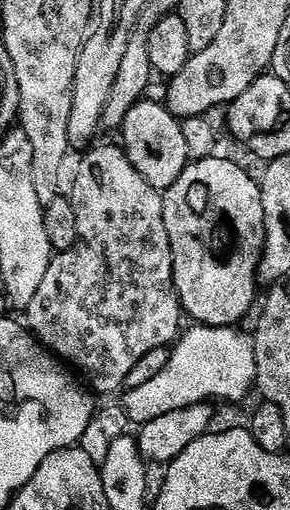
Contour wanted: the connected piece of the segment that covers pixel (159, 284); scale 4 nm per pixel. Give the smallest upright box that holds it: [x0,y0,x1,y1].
[25,144,185,394]

